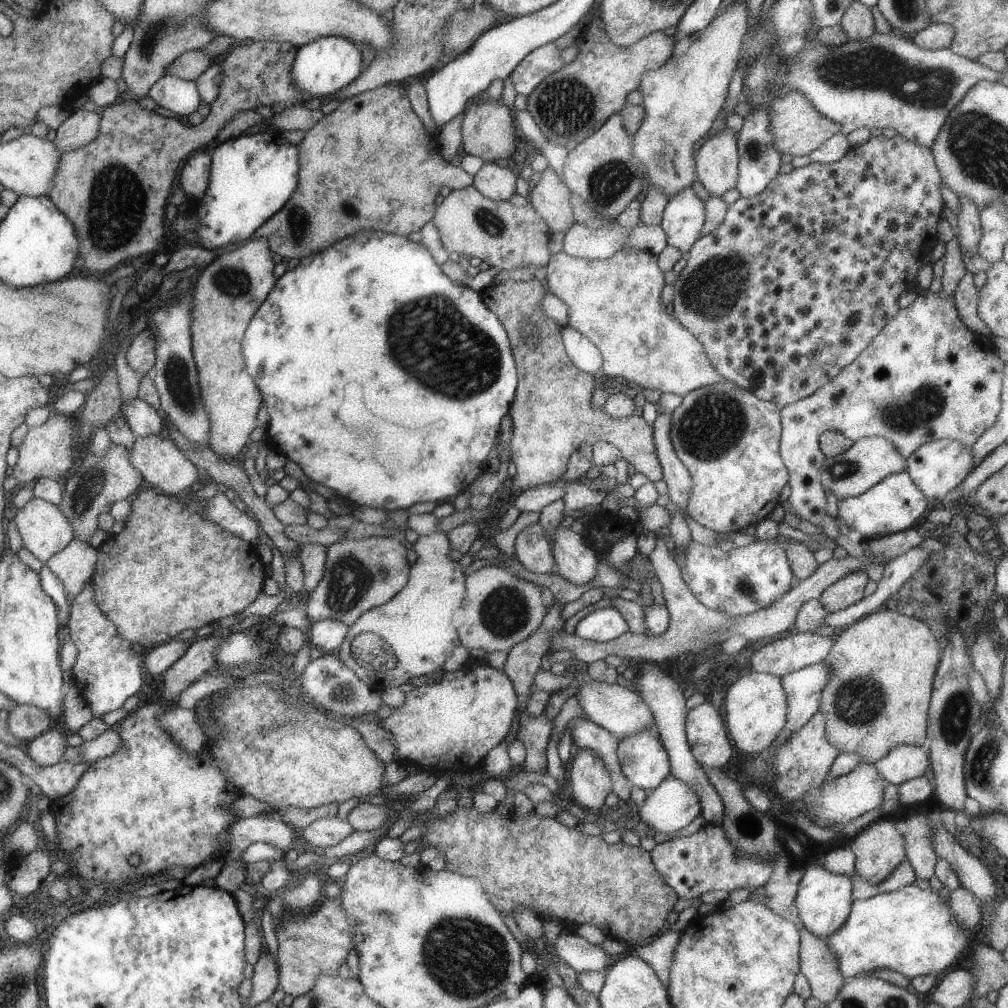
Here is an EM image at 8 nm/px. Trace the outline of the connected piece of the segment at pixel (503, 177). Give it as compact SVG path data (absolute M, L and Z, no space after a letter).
M484 163L474 177L473 186L488 199L506 201L515 194L516 180L517 177L508 168Z

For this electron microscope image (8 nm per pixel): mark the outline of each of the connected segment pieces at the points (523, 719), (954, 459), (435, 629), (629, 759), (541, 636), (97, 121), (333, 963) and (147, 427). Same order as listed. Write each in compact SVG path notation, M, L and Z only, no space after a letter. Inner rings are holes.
M525 711L520 714L520 728L516 737L527 749L526 761L521 768L532 773L542 772L547 769L547 745L554 724L546 713L530 717Z
M937 439L925 443L906 460L904 470L910 474L912 481L922 490L928 504L936 506L944 500L944 496L956 488L962 480L970 475L970 470L975 468L975 454L969 445L964 445L955 439Z
M444 532L420 535L411 547L418 554L417 562L412 566L411 581L388 603L373 607L352 624L345 642L335 653L360 681L378 692L405 684L410 678L434 673L447 663L455 648L461 645L452 620L454 612L464 602L467 571L459 562L449 558L451 542ZM368 652L378 654L380 658L384 652L384 656L390 658L374 668L364 663Z
M649 731L624 738L617 756L632 787L652 792L670 774L670 760L660 738Z
M554 600L555 604L543 618L539 629L528 639L522 640L510 649L504 664L503 672L514 682L520 703L527 704L534 676L541 668L541 659L550 651L551 636L565 626L566 620L561 615L563 604Z
M76 110L75 114L60 128L55 142L63 152L85 148L94 143L101 134L103 116L100 112Z
M339 896L327 898L310 915L292 917L284 913L276 936L279 943L279 988L295 998L307 994L315 986L318 976L324 973L338 975L340 965L347 960L348 952L355 948L356 942Z
M139 397L125 405L123 413L136 438L159 435L164 426L162 413L143 402Z

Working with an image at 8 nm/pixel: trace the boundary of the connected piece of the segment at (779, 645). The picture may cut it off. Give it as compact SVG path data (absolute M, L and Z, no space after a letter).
M814 632L794 634L794 636L770 642L768 646L760 648L752 656L751 671L754 673L767 673L782 678L799 669L824 661L834 645L835 636L819 636Z

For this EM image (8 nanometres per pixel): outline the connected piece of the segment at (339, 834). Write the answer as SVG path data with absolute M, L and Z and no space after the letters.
M338 815L333 818L317 819L301 831L300 840L313 845L314 847L330 847L345 840L354 830L347 820L341 820Z

